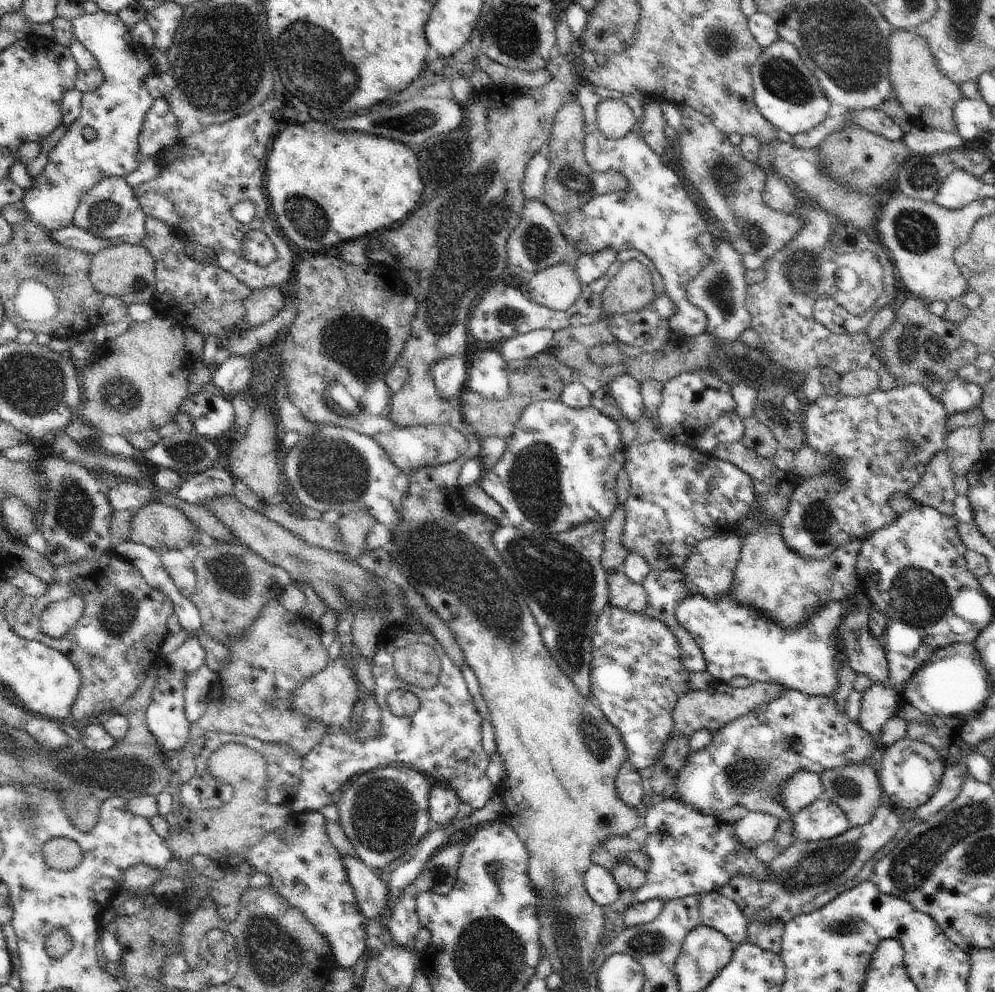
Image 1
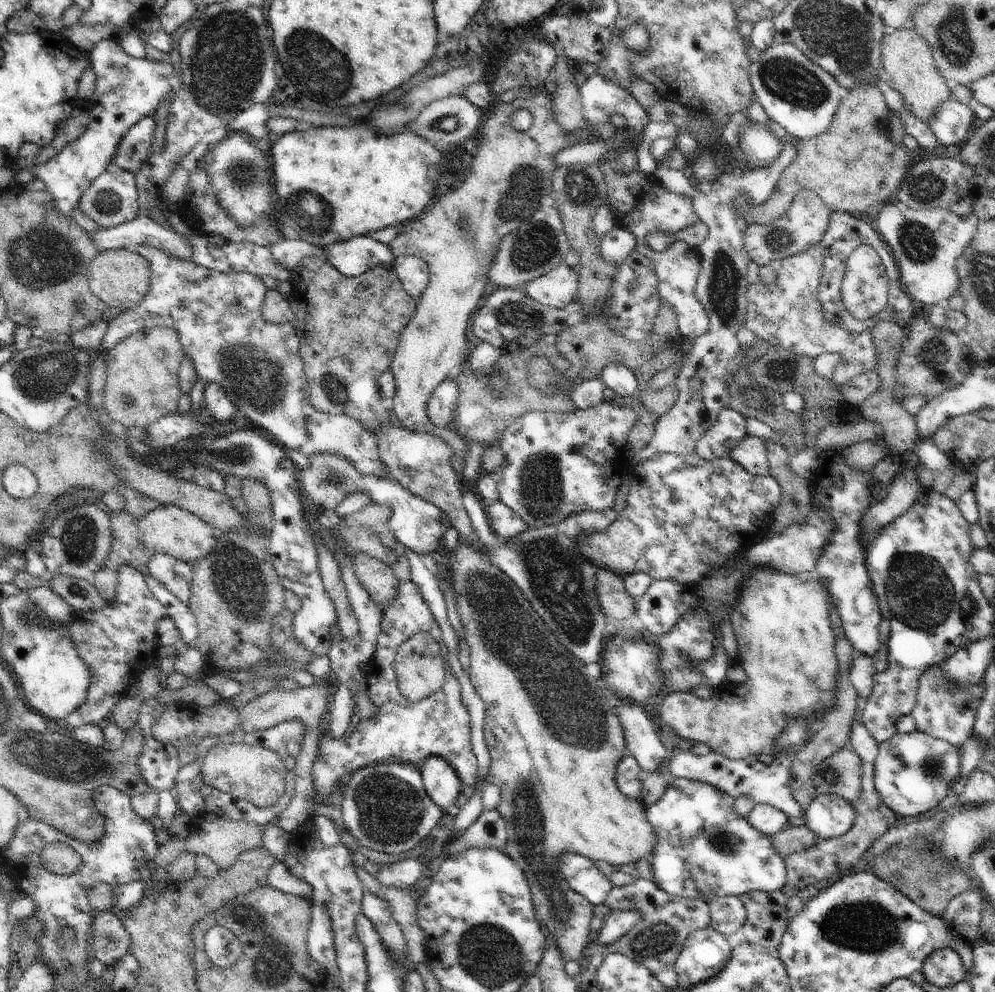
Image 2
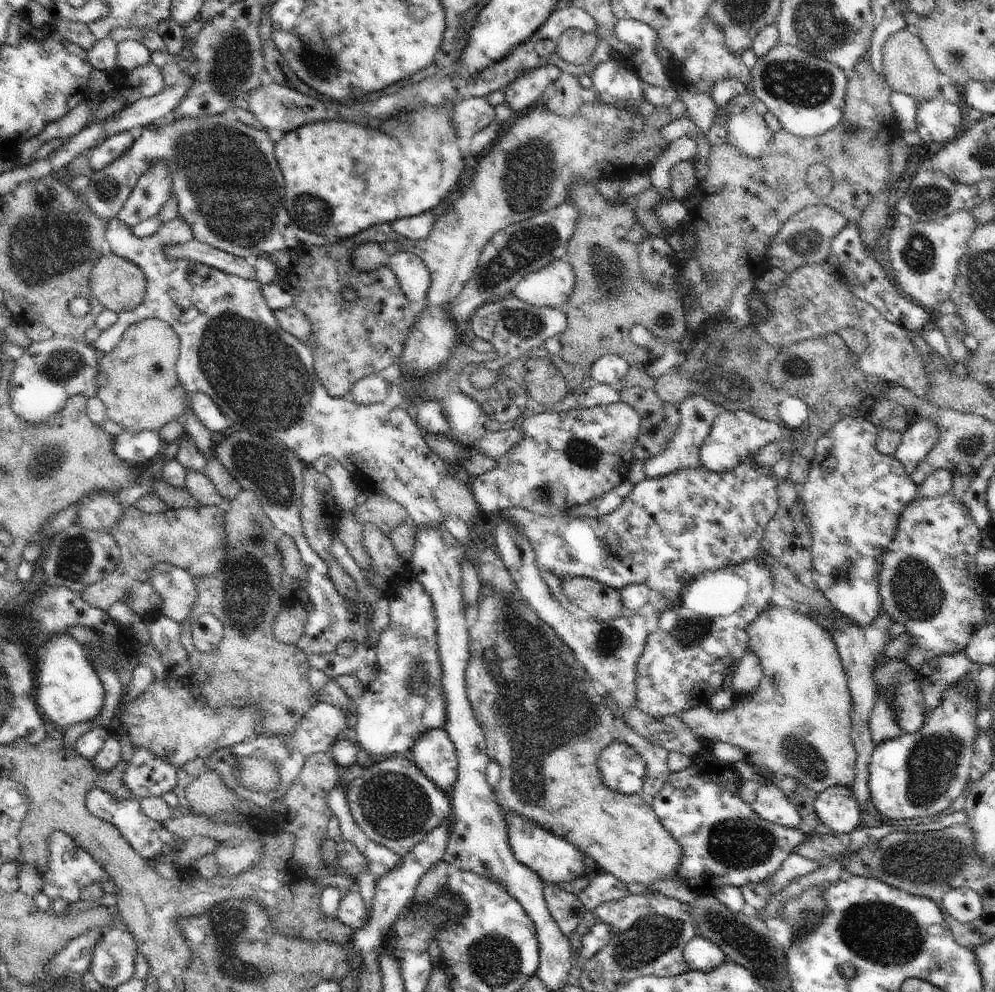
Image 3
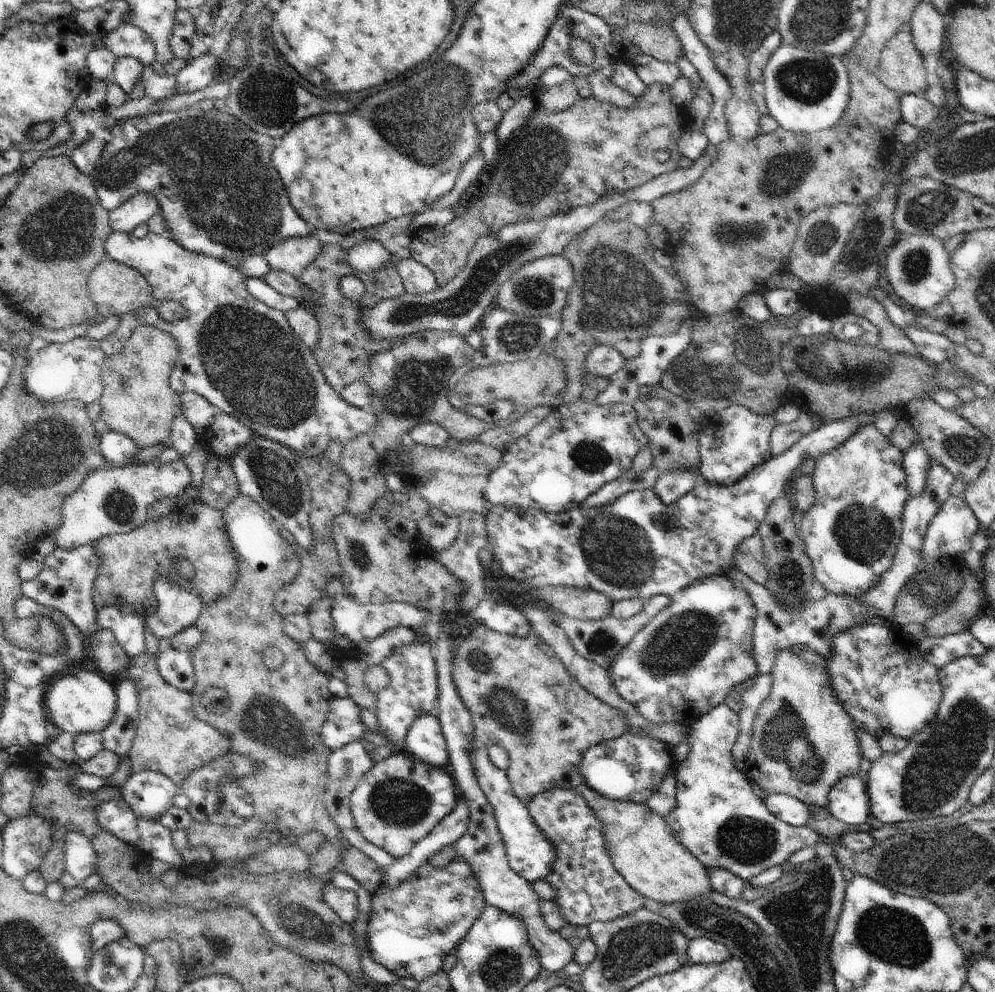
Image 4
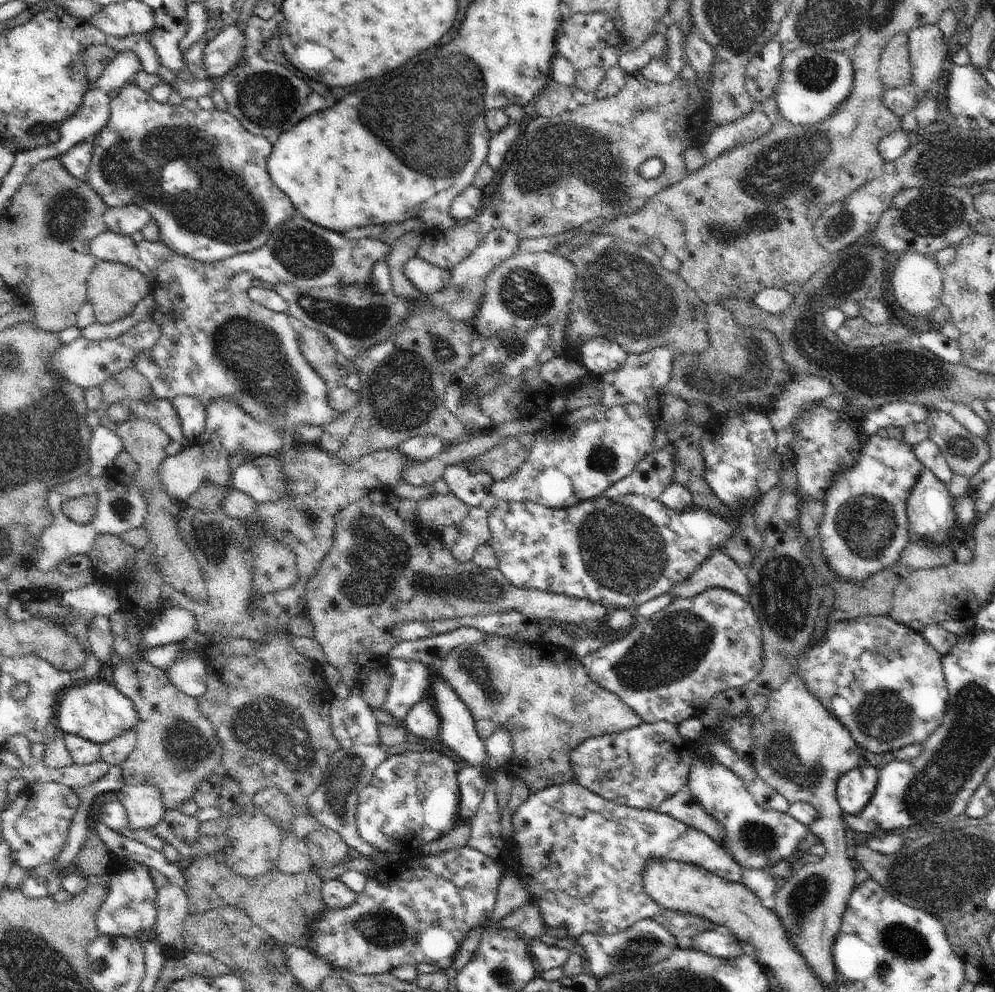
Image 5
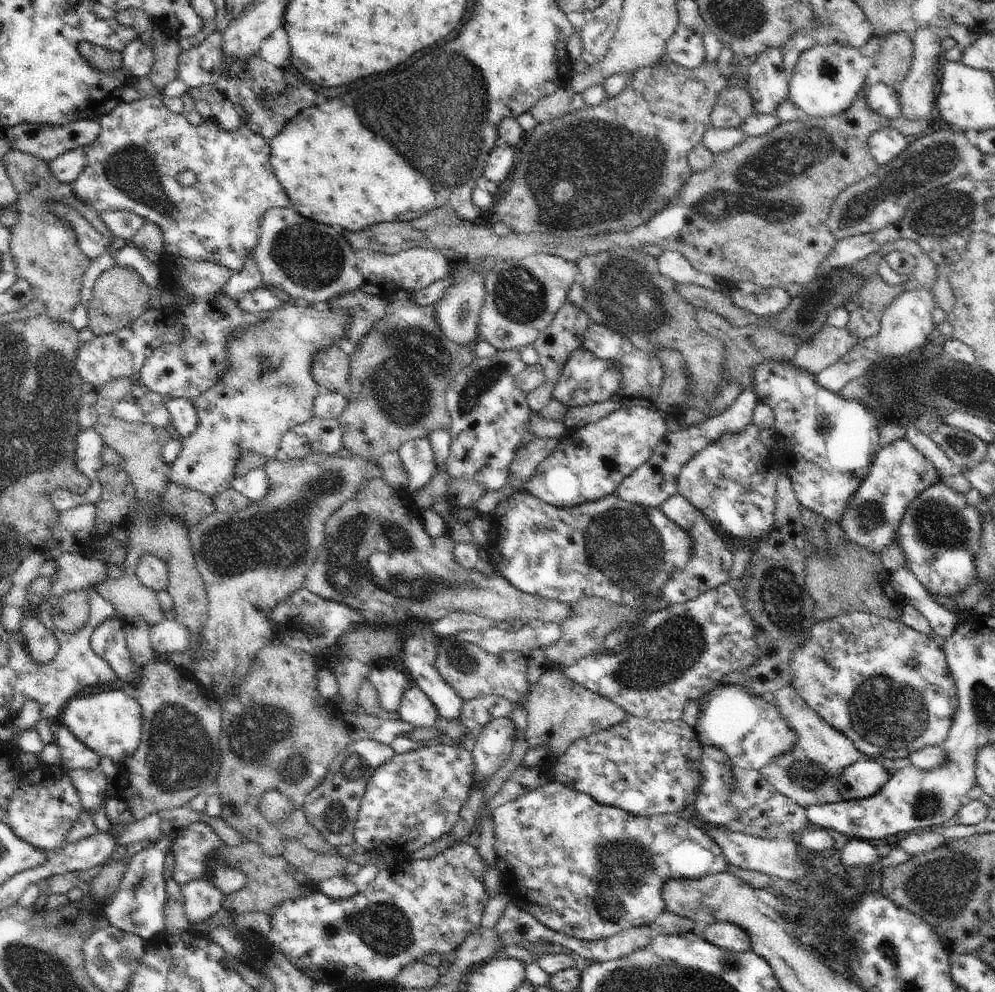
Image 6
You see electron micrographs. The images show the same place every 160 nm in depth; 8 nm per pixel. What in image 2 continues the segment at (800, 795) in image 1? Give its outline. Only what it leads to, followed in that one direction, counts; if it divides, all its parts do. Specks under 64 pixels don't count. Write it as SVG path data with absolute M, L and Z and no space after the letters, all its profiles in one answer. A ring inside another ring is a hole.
M680 751L671 754L666 762L665 770L669 778L684 777L688 780L704 781L716 785L722 792L733 796L735 800L739 796L748 795L753 798L756 805L758 803L771 804L785 812L788 818L798 818L803 816L804 813L791 793L789 785L791 761L782 753L729 759L716 751L712 751L708 755L694 755L692 752Z

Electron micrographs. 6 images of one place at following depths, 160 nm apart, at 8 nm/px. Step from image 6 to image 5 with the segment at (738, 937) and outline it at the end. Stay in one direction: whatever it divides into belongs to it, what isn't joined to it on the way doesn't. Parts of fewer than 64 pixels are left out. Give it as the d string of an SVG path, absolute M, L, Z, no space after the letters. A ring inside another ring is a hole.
M723 929L708 930L693 939L692 948L704 952L706 956L720 959L734 959L743 956L743 946L729 931Z

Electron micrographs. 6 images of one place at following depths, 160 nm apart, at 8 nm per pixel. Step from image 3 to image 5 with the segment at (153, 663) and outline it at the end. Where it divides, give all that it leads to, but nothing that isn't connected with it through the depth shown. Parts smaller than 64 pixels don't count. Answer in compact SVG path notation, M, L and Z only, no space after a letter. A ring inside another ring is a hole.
M142 657L117 661L113 665L114 687L132 700L138 712L137 742L126 761L120 766L124 775L124 785L149 783L160 788L164 798L164 808L175 810L192 799L196 788L221 766L223 758L222 742L213 729L212 722L197 708L200 698L190 697L180 692L166 676L164 670L146 662Z

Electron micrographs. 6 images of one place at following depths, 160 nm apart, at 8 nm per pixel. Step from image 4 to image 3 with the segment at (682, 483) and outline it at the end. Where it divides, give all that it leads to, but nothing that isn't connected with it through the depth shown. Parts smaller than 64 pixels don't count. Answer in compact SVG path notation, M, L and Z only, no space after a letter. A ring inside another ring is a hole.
M694 394L694 396L688 396L680 406L678 406L678 414L680 414L680 426L674 434L674 438L670 442L670 446L666 446L664 452L660 452L658 456L650 458L644 462L644 474L648 478L660 478L660 476L666 476L670 472L676 472L680 468L697 468L700 464L700 448L704 443L704 440L708 437L710 430L714 424L714 420L724 412L722 406L706 400L704 396L700 394Z

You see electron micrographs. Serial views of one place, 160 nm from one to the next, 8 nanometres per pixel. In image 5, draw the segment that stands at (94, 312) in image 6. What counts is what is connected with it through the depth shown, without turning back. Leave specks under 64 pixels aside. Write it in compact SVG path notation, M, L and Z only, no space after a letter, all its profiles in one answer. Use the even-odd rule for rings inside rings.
M99 261L96 264L88 278L87 286L89 302L92 304L91 313L95 315L99 324L110 324L126 318L136 304L152 290L146 276L137 268L110 261Z

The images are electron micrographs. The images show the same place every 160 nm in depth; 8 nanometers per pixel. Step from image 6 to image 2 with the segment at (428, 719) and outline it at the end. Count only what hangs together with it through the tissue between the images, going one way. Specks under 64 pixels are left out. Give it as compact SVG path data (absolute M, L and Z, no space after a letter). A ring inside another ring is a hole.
M430 755L419 764L423 785L430 798L448 815L454 812L454 802L465 792L464 784L453 766L444 758Z

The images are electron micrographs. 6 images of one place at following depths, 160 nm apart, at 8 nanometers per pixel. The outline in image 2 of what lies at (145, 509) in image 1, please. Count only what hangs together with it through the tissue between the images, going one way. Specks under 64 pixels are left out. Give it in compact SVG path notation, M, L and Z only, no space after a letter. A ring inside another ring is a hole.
M160 504L155 510L140 518L133 517L124 509L108 513L113 530L112 550L93 582L94 588L107 603L112 602L115 597L120 567L133 566L146 577L149 574L149 560L158 554L169 554L178 560L195 564L212 552L218 540L212 533L212 525L176 505Z

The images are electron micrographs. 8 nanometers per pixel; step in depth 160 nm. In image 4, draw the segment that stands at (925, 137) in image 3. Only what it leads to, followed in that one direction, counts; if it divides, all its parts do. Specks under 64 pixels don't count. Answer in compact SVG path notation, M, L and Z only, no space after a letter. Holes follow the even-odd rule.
M902 94L899 108L902 124L918 128L919 131L926 129L936 118L940 117L939 108L932 106L928 100L918 94Z

